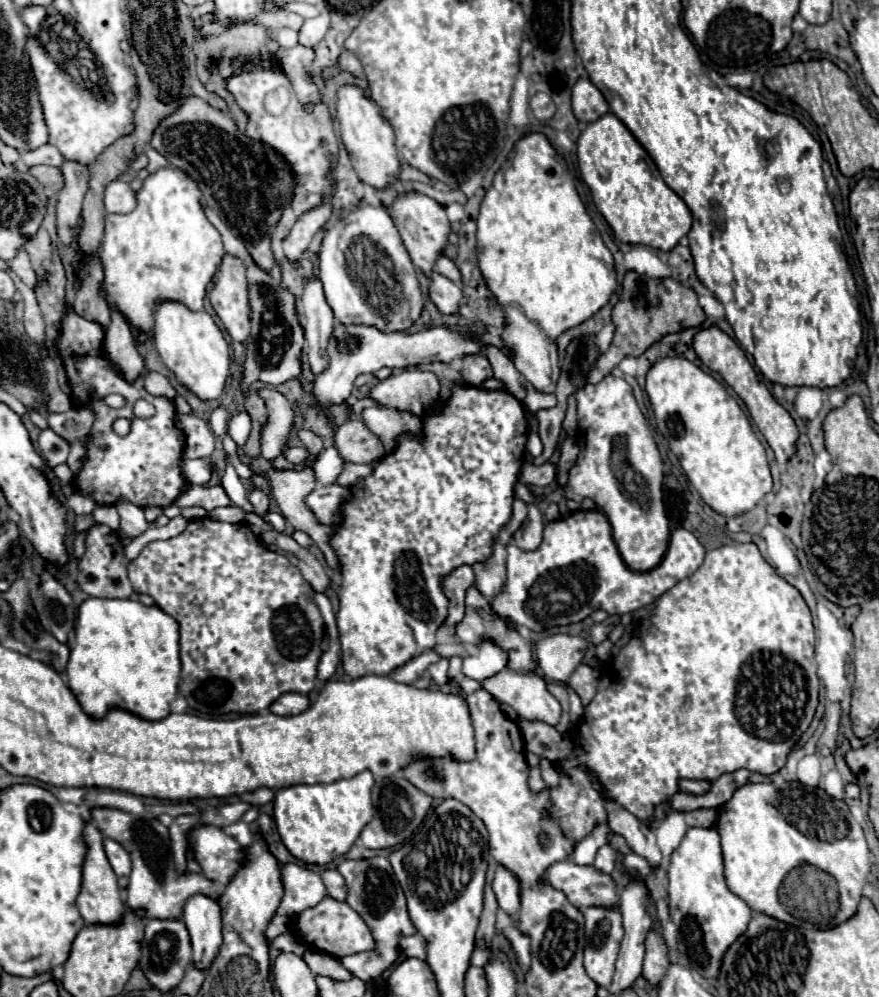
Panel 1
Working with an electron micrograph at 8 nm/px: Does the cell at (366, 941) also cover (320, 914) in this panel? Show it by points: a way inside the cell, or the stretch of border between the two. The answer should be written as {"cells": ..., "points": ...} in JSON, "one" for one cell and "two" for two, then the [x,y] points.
{"cells":"one","points":[[366,942],[343,932]]}

